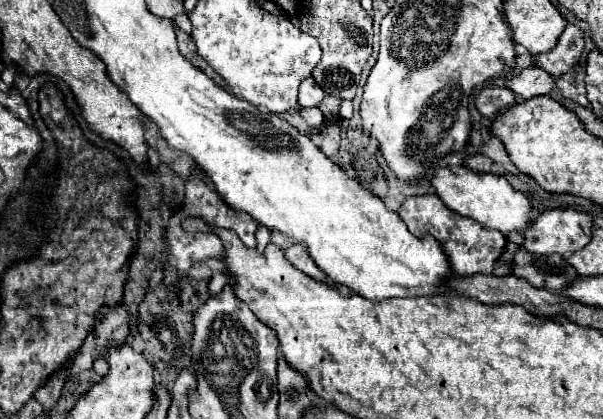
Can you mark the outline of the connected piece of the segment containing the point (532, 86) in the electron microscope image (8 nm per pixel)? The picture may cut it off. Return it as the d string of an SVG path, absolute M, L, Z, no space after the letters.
M528 67L520 75L506 81L506 87L514 91L520 99L530 99L536 95L548 95L554 89L554 79L538 67Z

